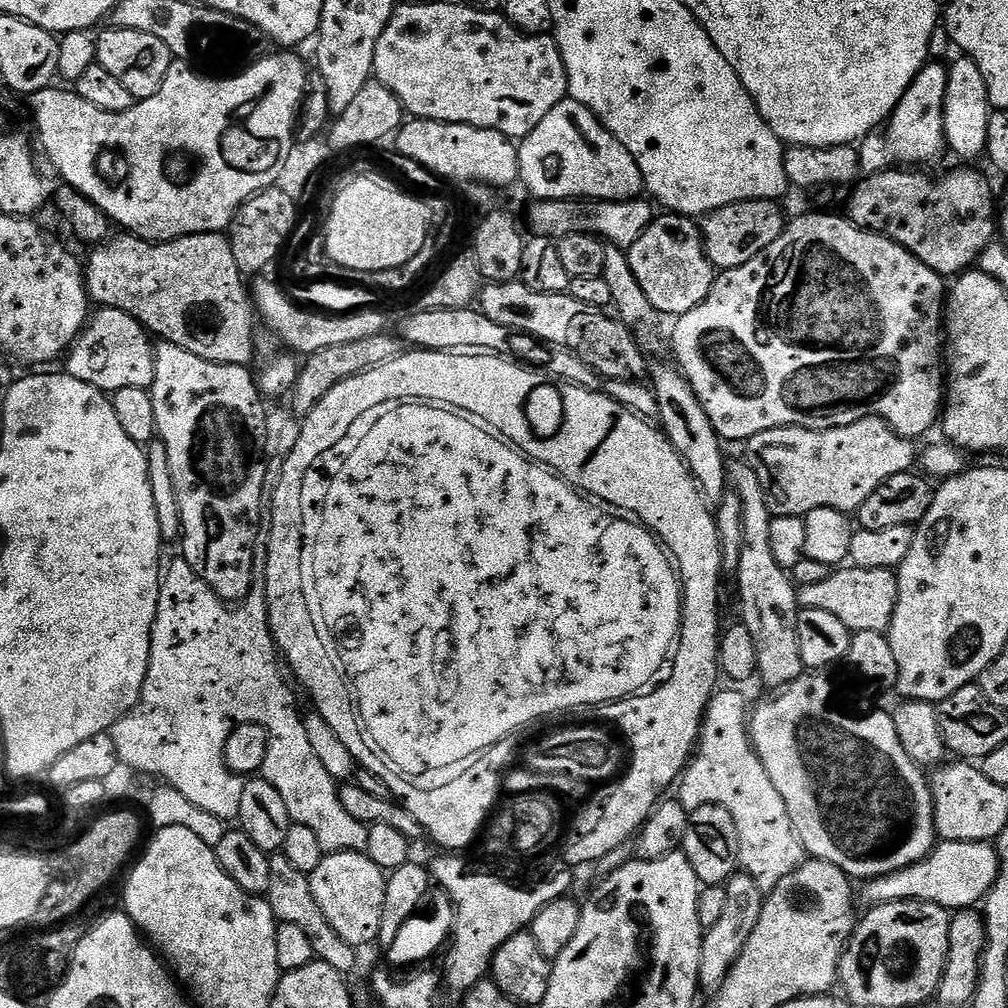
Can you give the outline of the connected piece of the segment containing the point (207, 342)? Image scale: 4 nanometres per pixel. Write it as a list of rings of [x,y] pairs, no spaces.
[[[199,232],[167,242],[141,240],[131,234],[120,235],[124,236],[93,247],[96,249],[92,257],[86,260],[86,283],[93,305],[117,308],[130,314],[153,337],[166,344],[182,346],[182,350],[190,350],[190,354],[198,354],[198,358],[206,358],[206,362],[251,365],[252,355],[256,352],[258,320],[254,315],[249,285],[244,285],[245,273],[240,271],[227,235]]]

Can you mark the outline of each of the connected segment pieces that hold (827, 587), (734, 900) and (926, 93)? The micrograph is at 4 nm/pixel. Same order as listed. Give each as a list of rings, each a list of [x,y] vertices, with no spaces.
[[[840,566],[833,571],[826,582],[814,586],[799,586],[796,597],[803,610],[826,610],[834,614],[838,622],[848,627],[848,631],[887,633],[888,623],[892,621],[894,606],[898,602],[898,582],[896,572],[891,568],[866,570],[851,566]]]
[[[737,871],[723,885],[726,907],[722,909],[722,918],[714,922],[714,926],[706,929],[702,942],[702,958],[700,959],[700,983],[707,986],[718,986],[724,975],[732,968],[732,963],[740,956],[764,905],[765,893],[760,892],[761,881],[747,872]]]
[[[932,60],[924,65],[900,103],[889,116],[883,136],[873,133],[860,142],[860,169],[865,175],[876,175],[891,166],[916,168],[936,159],[946,150],[944,104],[949,67]]]

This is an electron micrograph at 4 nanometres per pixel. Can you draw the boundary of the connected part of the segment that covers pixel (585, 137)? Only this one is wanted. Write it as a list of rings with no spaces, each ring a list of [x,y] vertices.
[[[566,98],[529,136],[519,141],[520,180],[536,200],[634,200],[641,195],[644,179],[634,158],[577,100]]]

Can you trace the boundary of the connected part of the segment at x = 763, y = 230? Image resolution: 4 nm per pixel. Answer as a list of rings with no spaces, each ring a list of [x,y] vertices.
[[[743,200],[722,206],[703,217],[704,253],[713,269],[729,272],[731,268],[746,266],[746,262],[761,256],[784,233],[786,216],[780,213],[780,206],[774,200]]]

